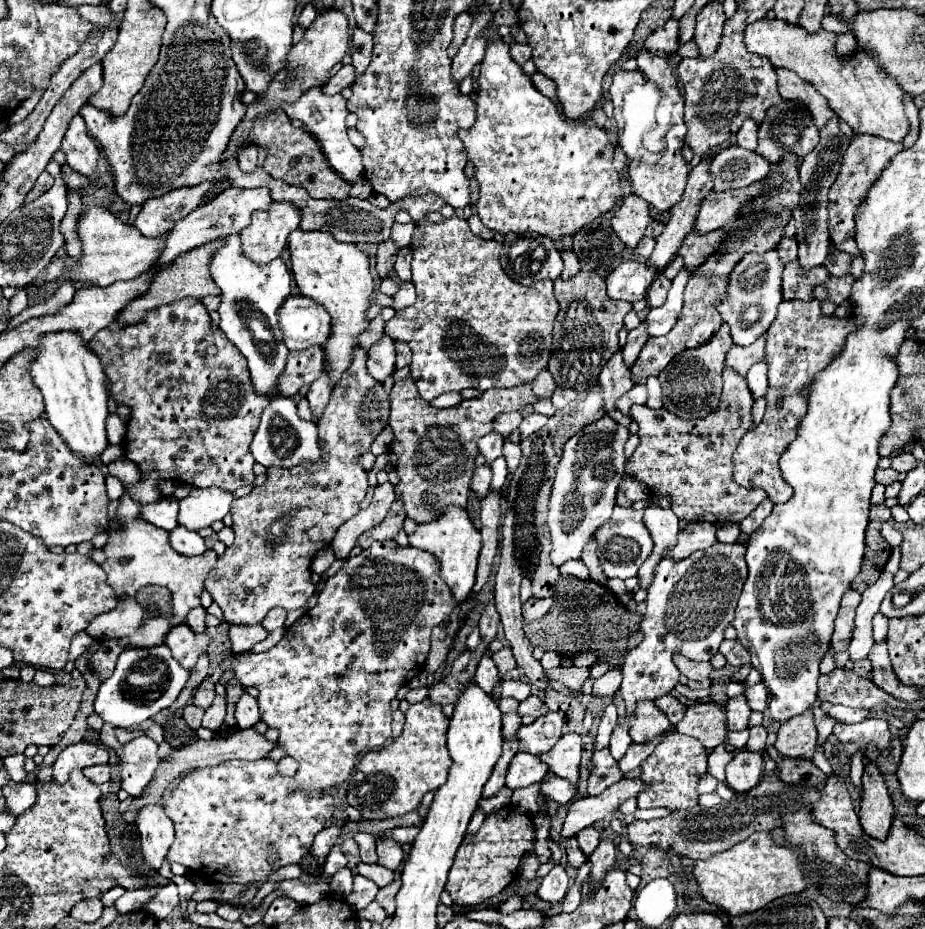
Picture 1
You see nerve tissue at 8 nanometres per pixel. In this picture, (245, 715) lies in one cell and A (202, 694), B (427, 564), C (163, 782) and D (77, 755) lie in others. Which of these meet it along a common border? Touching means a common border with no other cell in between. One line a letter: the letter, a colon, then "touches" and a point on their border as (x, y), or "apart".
A: apart
B: touches (259, 709)
C: touches (243, 729)
D: apart

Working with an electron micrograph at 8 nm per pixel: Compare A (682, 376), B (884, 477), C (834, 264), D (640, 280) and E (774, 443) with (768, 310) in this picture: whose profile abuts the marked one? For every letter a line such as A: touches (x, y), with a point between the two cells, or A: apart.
A: touches (729, 332)
B: apart
C: apart
D: apart
E: touches (775, 316)

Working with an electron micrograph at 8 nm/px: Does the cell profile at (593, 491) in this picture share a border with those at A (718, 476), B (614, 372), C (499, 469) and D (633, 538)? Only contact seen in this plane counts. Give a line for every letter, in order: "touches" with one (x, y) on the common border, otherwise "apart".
A: touches (625, 468)
B: touches (616, 420)
C: apart
D: touches (605, 521)

